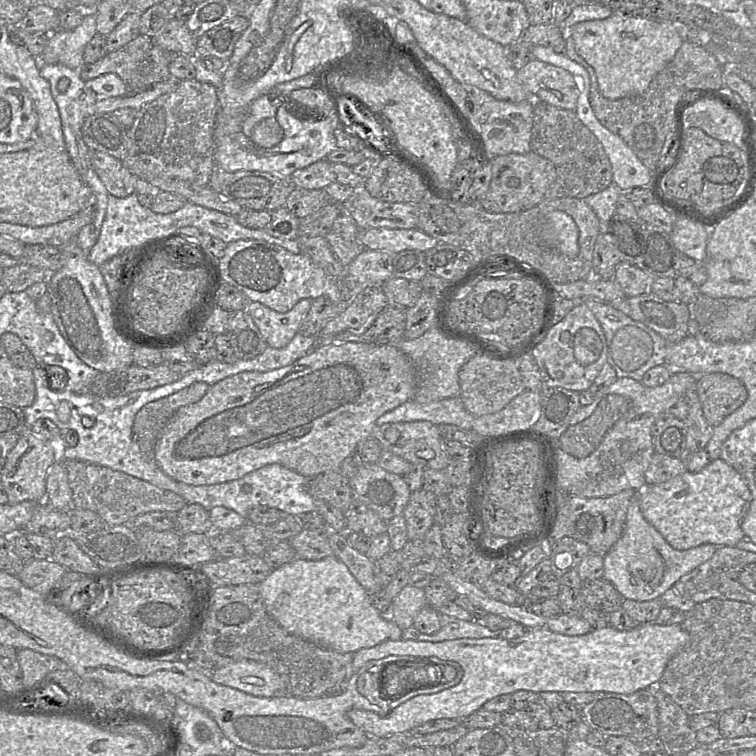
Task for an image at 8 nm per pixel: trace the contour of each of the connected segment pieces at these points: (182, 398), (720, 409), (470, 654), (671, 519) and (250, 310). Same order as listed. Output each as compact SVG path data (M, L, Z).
M196 382L164 398L143 406L135 415L133 441L144 458L154 458L154 448L162 430L174 413L181 407L198 402L210 385Z
M721 372L697 376L696 390L704 417L713 427L737 410L748 396L739 379Z
M655 622L640 624L628 631L620 631L608 625L580 636L566 636L539 627L528 629L523 636L514 639L497 636L438 643L387 639L353 654L354 673L371 660L390 655L416 656L455 662L462 669L462 679L450 688L416 695L385 716L373 711L352 709L348 712L348 717L369 736L381 738L408 735L411 729L428 721L465 720L482 709L489 700L519 690L562 695L581 692L633 694L639 690L655 688L669 660L688 642L689 634L681 625L659 625Z
M722 458L711 460L698 472L686 471L664 483L647 485L637 494L645 519L677 550L687 550L703 544L717 547L736 546L745 538L742 520L751 501L751 491L745 479Z
M303 299L286 313L276 312L259 302L251 302L245 311L260 330L268 347L283 348L299 332L312 300Z

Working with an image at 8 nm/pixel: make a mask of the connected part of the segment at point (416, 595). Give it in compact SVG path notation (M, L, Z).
M408 584L391 602L390 621L405 630L413 626L415 617L427 605L424 589Z

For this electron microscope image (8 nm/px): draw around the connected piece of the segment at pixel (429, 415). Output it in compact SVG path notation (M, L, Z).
M445 398L429 404L421 404L413 399L384 413L376 421L376 426L387 423L429 421L435 425L455 425L465 430L472 430L475 417L469 413L460 398Z

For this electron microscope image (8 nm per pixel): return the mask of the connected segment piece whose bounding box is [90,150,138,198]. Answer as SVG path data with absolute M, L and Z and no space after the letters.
M90 150L90 159L95 172L110 195L125 198L135 193L135 182L138 178L122 165L122 161L94 150Z

